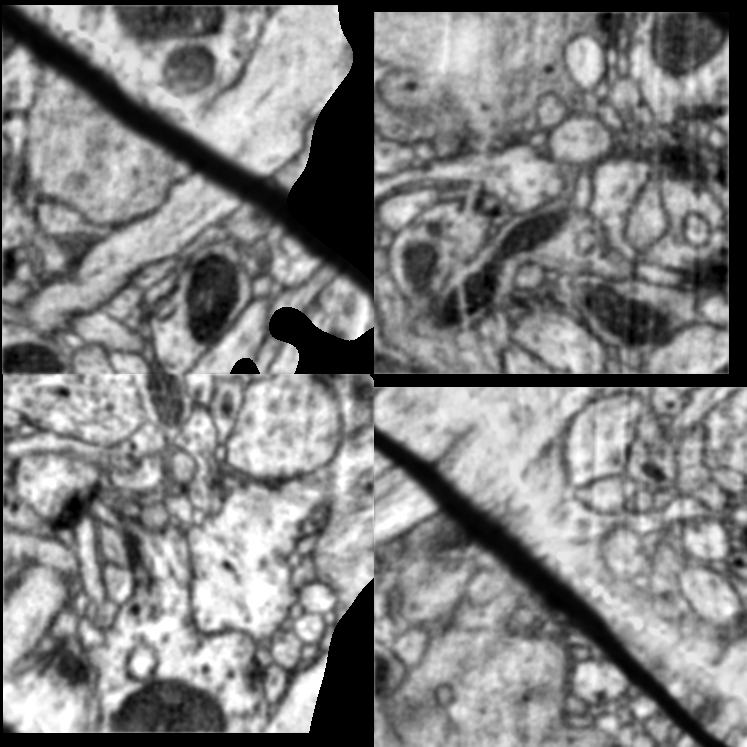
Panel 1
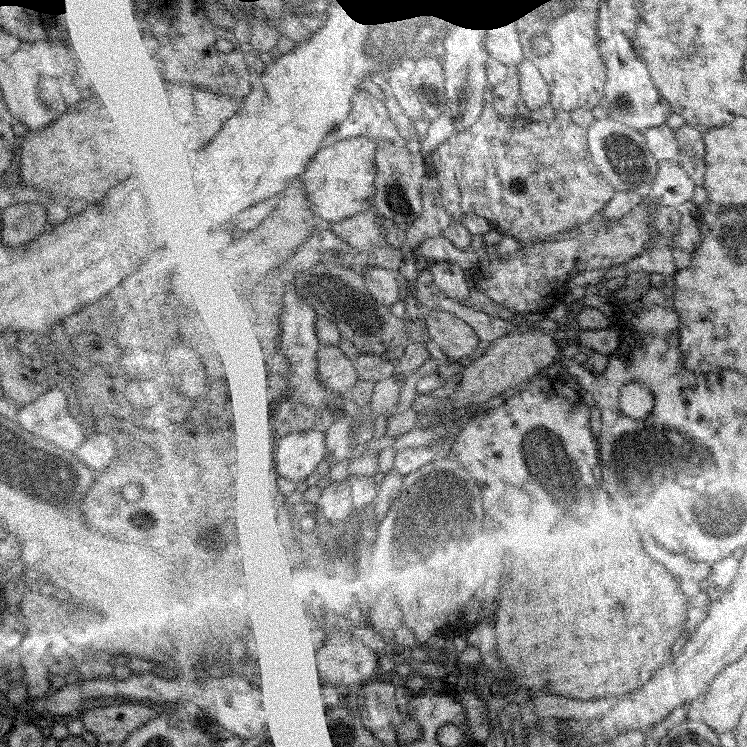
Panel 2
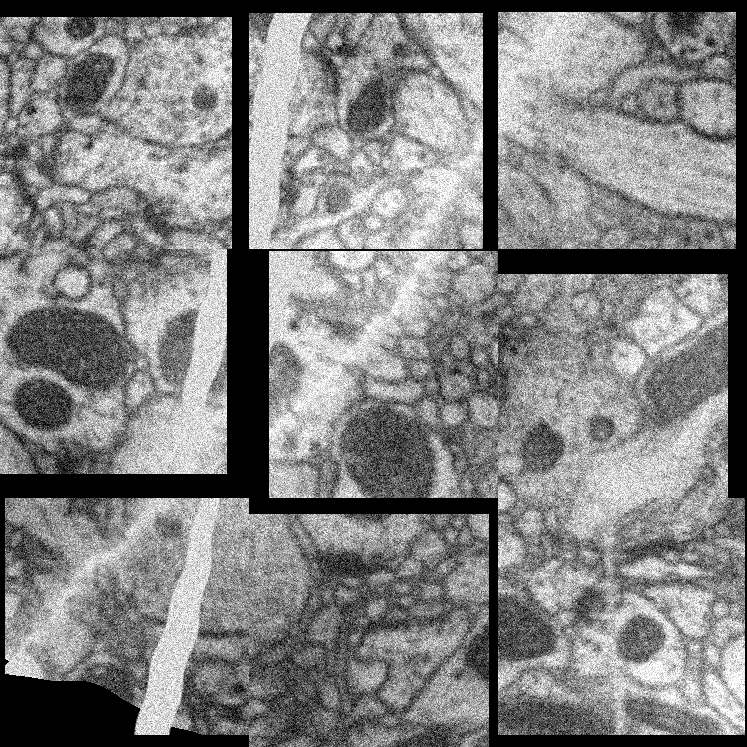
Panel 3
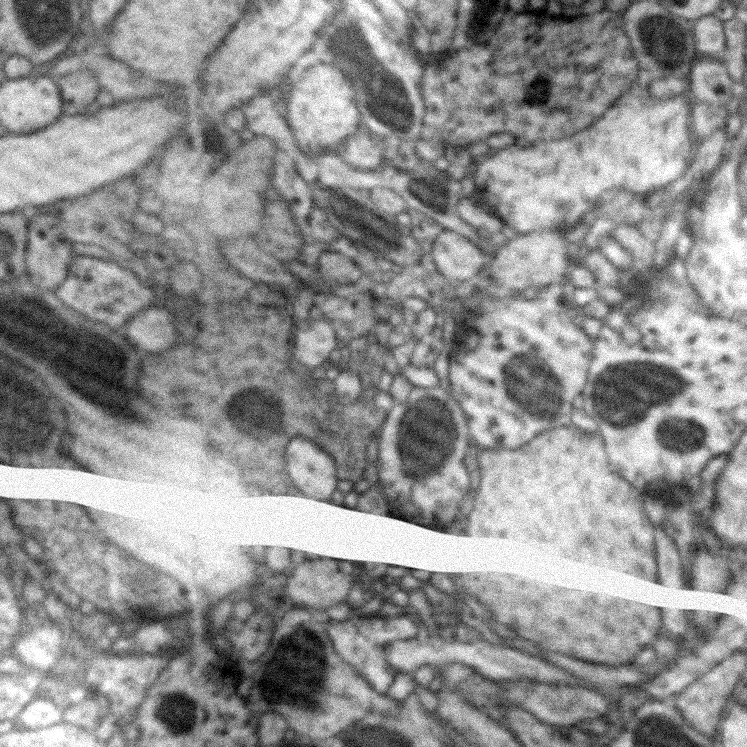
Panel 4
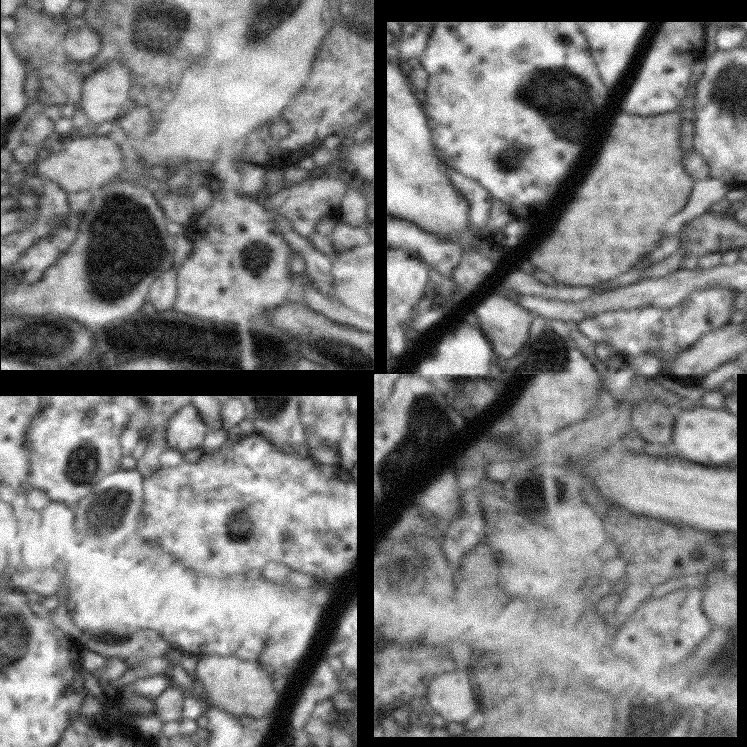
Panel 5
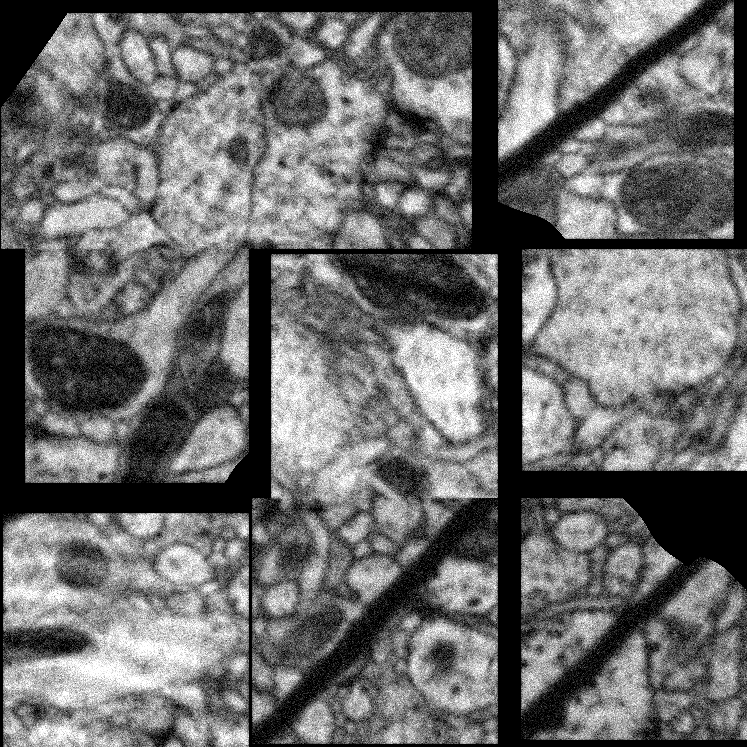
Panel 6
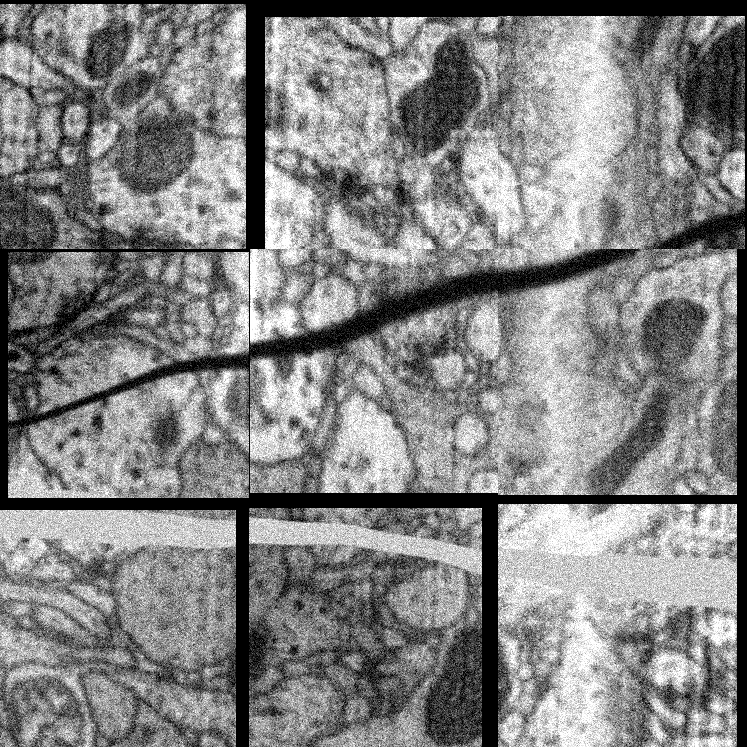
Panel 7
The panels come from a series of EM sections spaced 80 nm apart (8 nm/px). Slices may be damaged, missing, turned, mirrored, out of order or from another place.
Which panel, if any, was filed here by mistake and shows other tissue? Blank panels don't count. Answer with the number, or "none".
none

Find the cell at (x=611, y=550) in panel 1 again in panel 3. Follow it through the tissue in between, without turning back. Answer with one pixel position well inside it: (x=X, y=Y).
(x=386, y=204)

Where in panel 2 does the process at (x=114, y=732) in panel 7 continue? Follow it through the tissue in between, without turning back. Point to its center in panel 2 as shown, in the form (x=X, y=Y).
(x=732, y=692)

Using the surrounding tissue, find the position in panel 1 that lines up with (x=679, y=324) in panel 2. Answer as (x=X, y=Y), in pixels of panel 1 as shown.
(x=191, y=580)

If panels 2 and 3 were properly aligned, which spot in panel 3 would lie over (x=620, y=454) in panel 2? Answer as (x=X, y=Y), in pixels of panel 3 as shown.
(x=106, y=335)

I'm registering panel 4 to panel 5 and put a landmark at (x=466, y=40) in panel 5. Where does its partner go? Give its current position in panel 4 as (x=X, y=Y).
(x=720, y=341)

